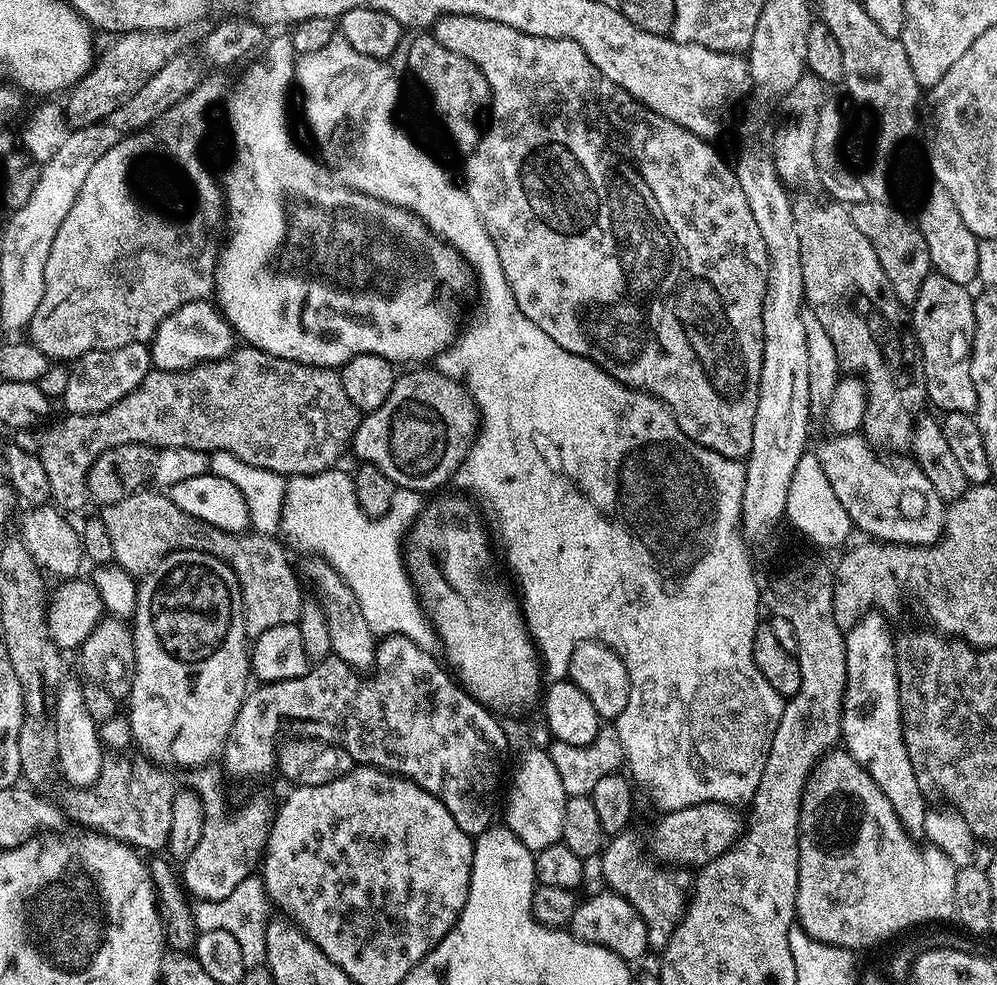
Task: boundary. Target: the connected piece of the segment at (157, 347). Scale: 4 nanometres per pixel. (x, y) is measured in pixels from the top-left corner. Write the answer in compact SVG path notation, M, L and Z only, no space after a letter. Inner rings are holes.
M211 299L191 300L162 318L158 330L154 330L150 341L152 368L158 372L181 372L195 364L205 364L228 356L237 344L235 329Z

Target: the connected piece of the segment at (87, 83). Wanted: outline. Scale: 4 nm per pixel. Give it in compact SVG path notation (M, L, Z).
M176 28L173 32L122 32L115 38L109 39L112 41L109 42L108 49L101 56L99 53L95 57L92 69L67 93L69 96L67 102L64 102L63 111L68 127L71 129L88 127L106 118L113 105L120 103L132 92L138 91L148 81L149 76L158 74L158 70L162 70L162 66L166 66L166 62L181 55L185 51L184 47L191 42L192 34L194 34L192 28Z

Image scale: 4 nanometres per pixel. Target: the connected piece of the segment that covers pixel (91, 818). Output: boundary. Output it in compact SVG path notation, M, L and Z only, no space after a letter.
M110 752L105 755L100 776L90 789L80 789L80 816L73 816L71 823L81 827L100 831L104 835L129 843L133 847L147 852L146 850L160 850L168 842L174 828L174 814L176 815L176 801L178 788L173 780L159 765L153 764L144 756L138 756L131 760L128 754Z

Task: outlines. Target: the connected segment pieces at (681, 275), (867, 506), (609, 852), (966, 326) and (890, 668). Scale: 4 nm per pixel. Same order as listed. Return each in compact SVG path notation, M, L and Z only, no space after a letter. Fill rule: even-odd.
M442 16L431 25L430 35L438 42L442 42L442 46L446 46L446 50L454 50L454 54L462 54L462 58L474 62L474 66L478 66L478 70L482 70L488 83L492 121L489 124L487 121L480 141L467 153L468 161L464 164L462 187L467 192L470 202L474 202L474 210L478 210L494 246L498 246L498 258L502 258L502 270L506 270L506 282L514 294L514 302L518 306L518 310L522 310L522 314L526 314L526 318L530 318L530 322L534 322L534 326L538 326L538 330L546 330L546 334L550 334L550 338L554 338L554 342L558 342L558 346L562 346L562 350L570 350L570 354L578 354L582 358L593 360L602 371L610 373L612 379L622 382L628 388L638 388L642 392L649 392L651 396L657 396L672 412L682 434L686 434L694 442L722 454L725 460L743 461L754 442L754 414L758 414L758 386L760 385L762 354L764 353L762 306L766 298L766 282L768 281L768 251L766 250L766 238L762 238L762 230L758 228L758 222L754 222L754 210L750 210L750 202L746 202L746 194L742 194L742 186L738 182L735 171L730 167L729 161L727 164L712 149L713 145L703 135L654 114L654 110L650 110L645 104L639 104L626 90L622 90L614 82L610 82L610 78L606 78L592 65L590 58L586 58L586 54L582 50L582 46L578 46L578 42L526 34L514 30L502 22L490 22L486 18L477 16Z
M841 433L829 436L824 442L816 446L815 454L822 464L822 470L830 481L843 509L851 519L857 531L872 534L873 539L890 544L935 544L944 534L944 513L946 501L940 497L938 490L930 486L930 478L922 474L916 461L911 458L885 458L877 453L863 435L857 433Z
M632 830L619 832L605 843L604 851L598 857L600 872L611 891L617 892L646 922L648 947L663 950L668 945L674 930L684 917L688 898L692 890L693 873L684 866L665 866L646 854L646 844L632 833ZM645 852L645 856L644 856ZM689 872L689 873L688 873Z
M938 271L928 273L926 282L918 292L915 304L910 308L910 327L924 361L924 381L931 407L941 408L941 413L975 413L978 394L970 378L972 339L976 329L974 296L958 282L950 282Z
M873 610L864 613L856 625L847 629L844 638L846 690L840 735L846 751L864 767L870 778L874 778L878 790L890 798L898 822L902 822L913 838L920 838L924 836L930 804L918 786L918 778L914 778L914 766L910 766L910 754L906 750L896 669L896 640L887 623L889 621L879 611Z

